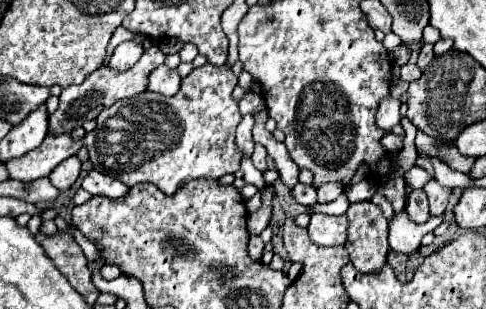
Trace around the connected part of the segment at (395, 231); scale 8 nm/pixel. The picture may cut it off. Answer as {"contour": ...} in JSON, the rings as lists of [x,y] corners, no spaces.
{"contour":[[[398,212],[390,222],[390,236],[388,236],[390,248],[400,254],[412,254],[414,250],[420,248],[422,236],[432,232],[436,226],[440,226],[442,220],[444,220],[444,214],[432,216],[424,224],[414,224],[412,220],[406,218],[406,212]]]}

